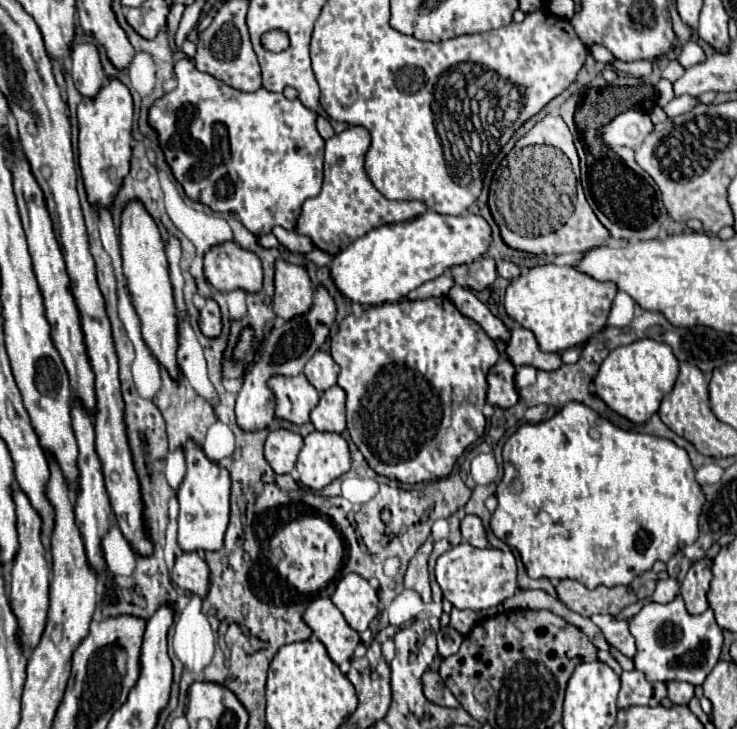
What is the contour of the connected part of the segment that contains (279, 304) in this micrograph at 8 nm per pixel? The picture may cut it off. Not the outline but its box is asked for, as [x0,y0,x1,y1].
[273,260,313,320]

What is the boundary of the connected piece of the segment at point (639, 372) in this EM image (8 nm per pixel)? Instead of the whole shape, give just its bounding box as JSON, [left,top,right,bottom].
[595,338,679,424]

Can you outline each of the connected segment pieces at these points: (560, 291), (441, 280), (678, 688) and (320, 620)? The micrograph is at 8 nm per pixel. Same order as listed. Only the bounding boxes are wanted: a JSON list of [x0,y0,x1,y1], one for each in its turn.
[[505,266,617,352],[409,274,455,300],[667,680,693,704],[303,598,361,664]]

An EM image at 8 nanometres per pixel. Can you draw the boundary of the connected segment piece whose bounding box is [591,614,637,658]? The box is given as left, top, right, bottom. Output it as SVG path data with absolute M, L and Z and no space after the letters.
M593 614L591 620L601 628L605 640L621 654L625 654L627 658L633 658L637 654L635 640L629 632L629 620L619 620L617 616L611 614Z

